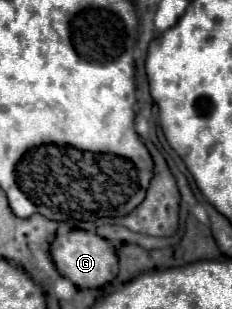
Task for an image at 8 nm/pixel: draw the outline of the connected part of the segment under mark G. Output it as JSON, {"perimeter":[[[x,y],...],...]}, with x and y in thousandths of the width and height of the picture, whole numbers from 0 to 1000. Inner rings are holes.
{"perimeter":[[[302,748],[224,780],[216,819],[259,890],[293,896],[336,935],[431,935],[509,890],[509,832],[500,806],[414,754],[379,748]]]}

